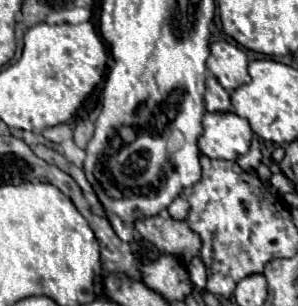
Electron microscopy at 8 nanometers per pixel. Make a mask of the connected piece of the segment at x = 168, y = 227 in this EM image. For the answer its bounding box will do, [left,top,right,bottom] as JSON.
[135,216,201,262]

